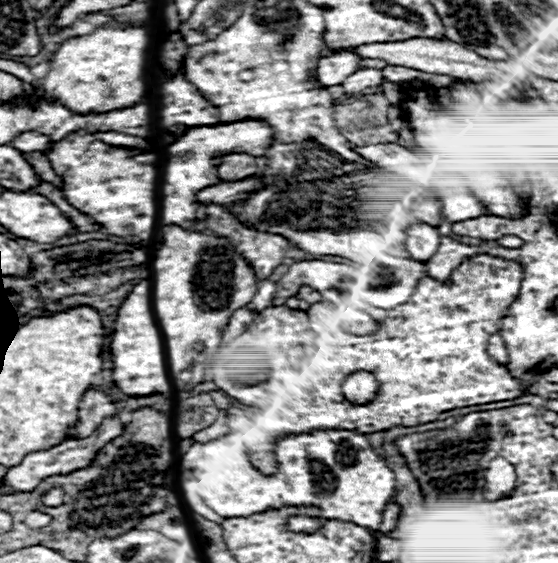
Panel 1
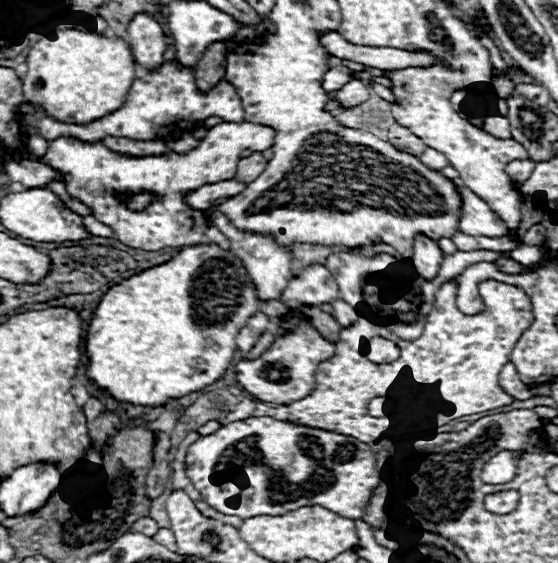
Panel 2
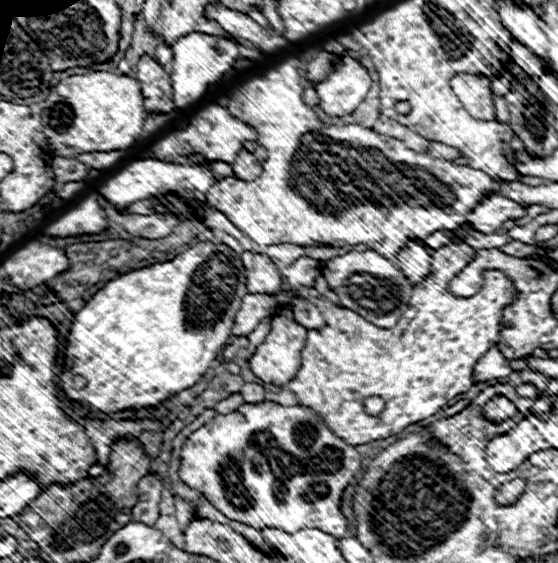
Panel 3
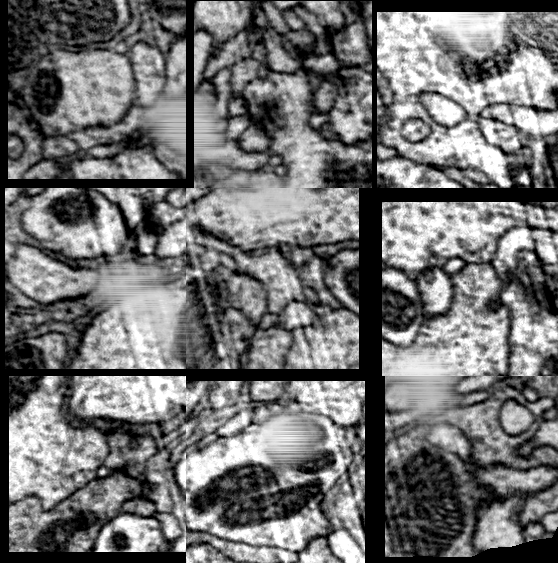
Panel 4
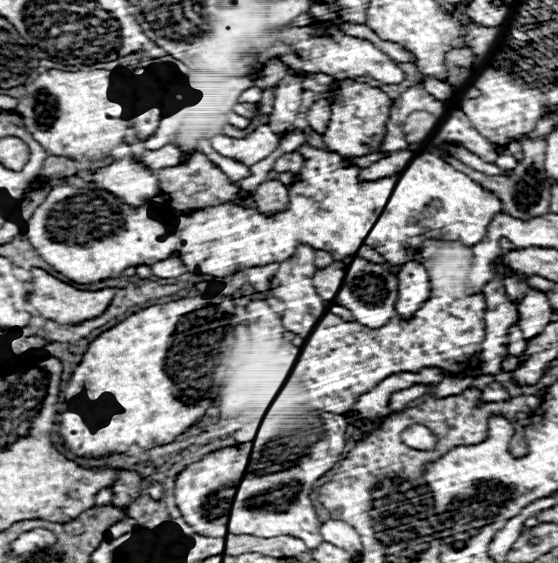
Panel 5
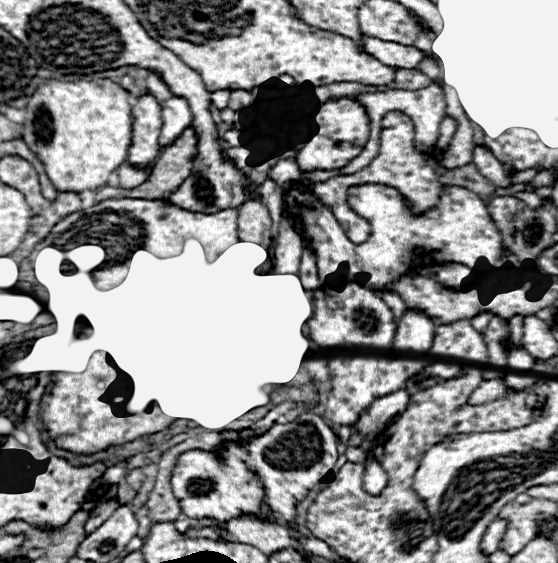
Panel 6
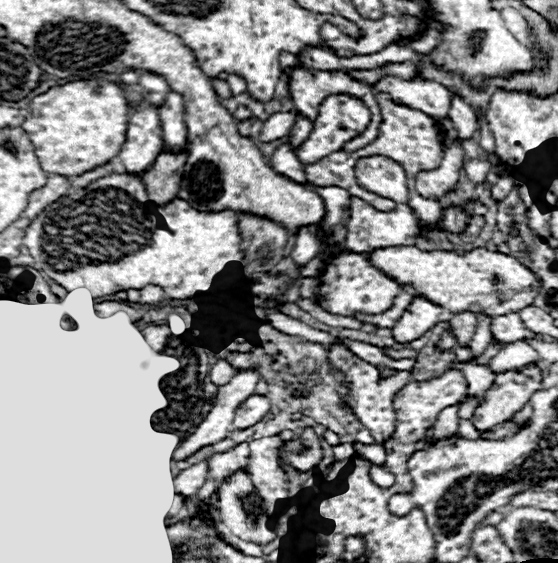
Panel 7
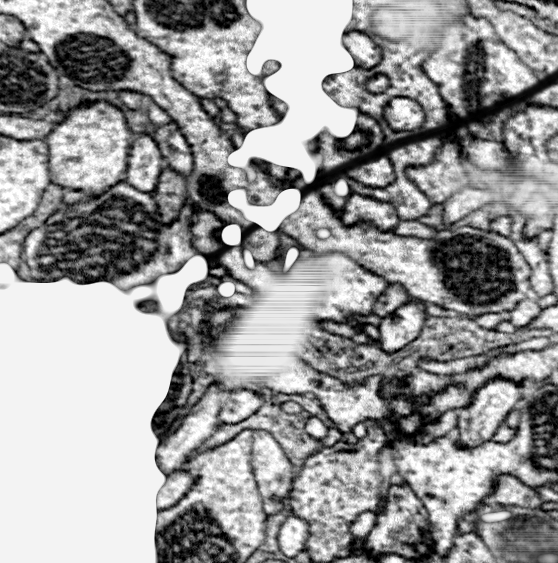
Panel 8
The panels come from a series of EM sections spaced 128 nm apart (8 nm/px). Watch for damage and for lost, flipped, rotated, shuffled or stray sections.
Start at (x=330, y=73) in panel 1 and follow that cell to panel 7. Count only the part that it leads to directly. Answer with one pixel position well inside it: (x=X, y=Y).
(x=303, y=128)

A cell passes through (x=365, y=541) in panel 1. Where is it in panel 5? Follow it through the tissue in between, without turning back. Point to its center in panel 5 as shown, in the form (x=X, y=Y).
(x=335, y=561)

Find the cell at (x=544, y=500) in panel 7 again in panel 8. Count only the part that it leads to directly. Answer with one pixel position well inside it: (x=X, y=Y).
(x=509, y=490)

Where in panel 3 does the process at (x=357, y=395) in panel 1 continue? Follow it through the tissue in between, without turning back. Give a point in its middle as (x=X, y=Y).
(x=374, y=406)

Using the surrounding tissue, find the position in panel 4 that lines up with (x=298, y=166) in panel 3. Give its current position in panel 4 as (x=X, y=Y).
(x=317, y=174)

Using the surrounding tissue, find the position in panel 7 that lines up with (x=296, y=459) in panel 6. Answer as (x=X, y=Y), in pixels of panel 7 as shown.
(x=298, y=459)

